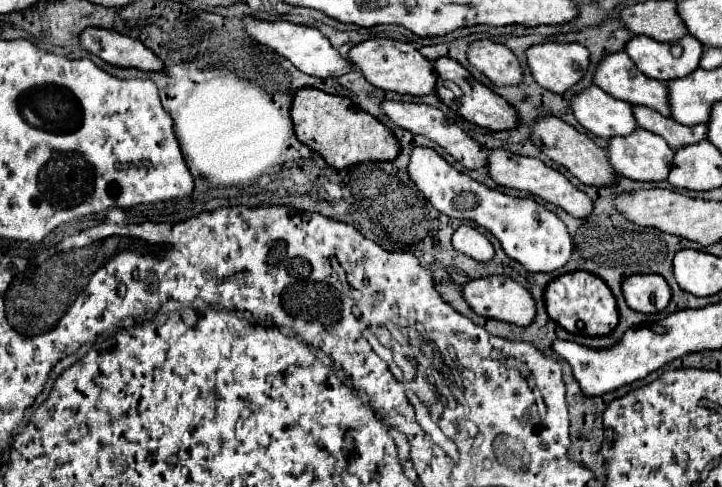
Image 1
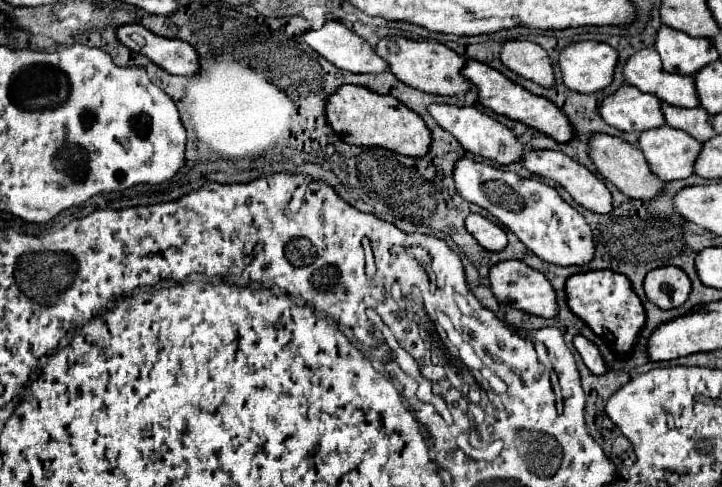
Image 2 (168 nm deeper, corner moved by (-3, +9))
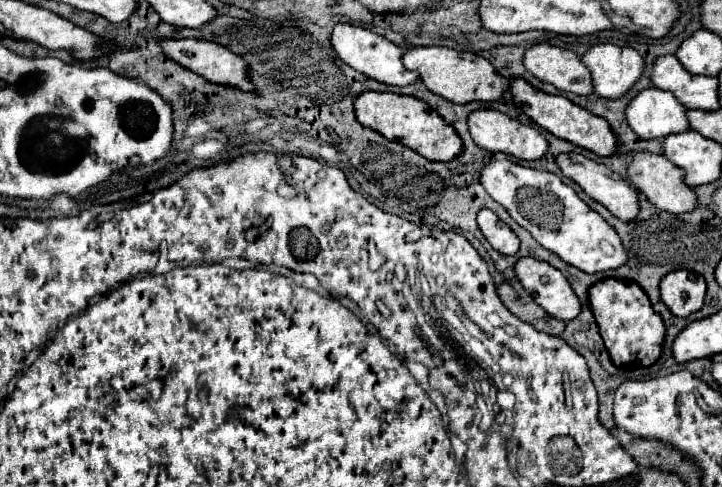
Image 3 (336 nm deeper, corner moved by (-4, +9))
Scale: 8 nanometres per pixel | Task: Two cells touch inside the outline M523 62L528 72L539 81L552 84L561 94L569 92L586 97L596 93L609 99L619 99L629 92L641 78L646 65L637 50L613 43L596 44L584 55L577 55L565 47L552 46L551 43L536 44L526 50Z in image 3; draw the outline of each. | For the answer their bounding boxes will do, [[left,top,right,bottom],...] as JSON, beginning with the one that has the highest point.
[[523,43,594,97],[582,43,645,99]]

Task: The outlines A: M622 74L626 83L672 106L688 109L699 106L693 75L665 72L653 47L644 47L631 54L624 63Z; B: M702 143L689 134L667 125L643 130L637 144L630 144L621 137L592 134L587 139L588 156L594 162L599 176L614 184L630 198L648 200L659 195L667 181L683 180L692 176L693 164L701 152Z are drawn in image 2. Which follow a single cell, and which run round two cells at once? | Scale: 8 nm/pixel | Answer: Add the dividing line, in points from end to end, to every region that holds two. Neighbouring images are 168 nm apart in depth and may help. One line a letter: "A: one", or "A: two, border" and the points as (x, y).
A: one
B: two, border (636, 144), (645, 159), (646, 165), (663, 183)

